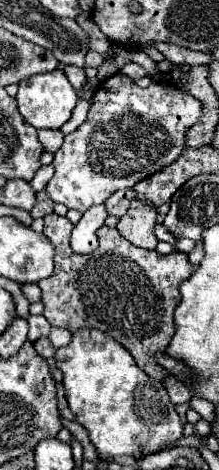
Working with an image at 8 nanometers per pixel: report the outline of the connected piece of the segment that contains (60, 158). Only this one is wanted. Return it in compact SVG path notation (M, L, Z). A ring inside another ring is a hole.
M117 73L99 83L99 89L93 95L91 109L85 123L71 135L65 135L63 145L55 153L55 175L47 183L45 191L55 203L63 203L69 209L85 213L89 207L105 203L109 195L119 189L133 187L135 183L147 179L149 175L171 165L181 151L185 149L185 135L203 113L203 103L193 95L177 89L169 83L151 83L147 89L141 89L133 79L123 73Z

